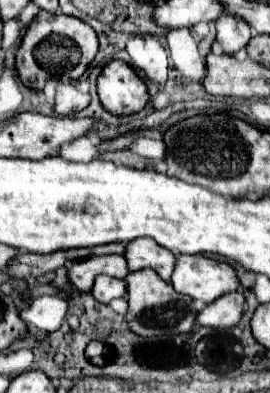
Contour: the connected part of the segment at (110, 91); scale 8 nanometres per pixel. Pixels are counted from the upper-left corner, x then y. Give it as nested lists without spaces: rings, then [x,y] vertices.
[[[112,60],[98,76],[98,98],[112,116],[130,116],[140,112],[148,102],[146,84],[122,60]]]

